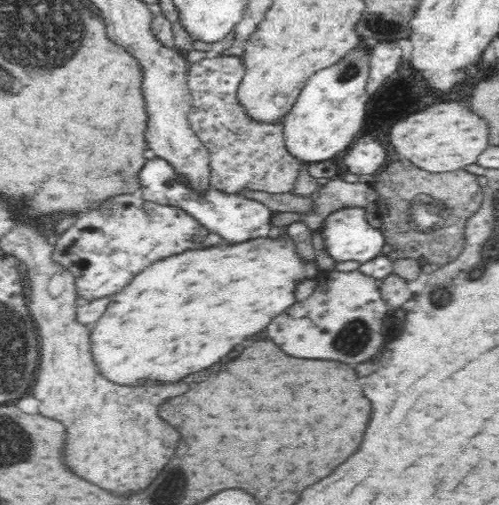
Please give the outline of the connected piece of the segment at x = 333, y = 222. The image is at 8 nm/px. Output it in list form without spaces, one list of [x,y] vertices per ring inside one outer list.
[[[358,206],[329,214],[320,232],[328,254],[338,262],[370,260],[381,253],[385,242],[369,223],[366,209]]]

